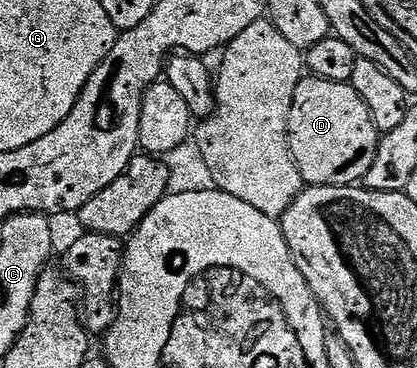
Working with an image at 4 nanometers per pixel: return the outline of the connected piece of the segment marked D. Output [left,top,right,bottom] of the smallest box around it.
[286,75,380,188]

